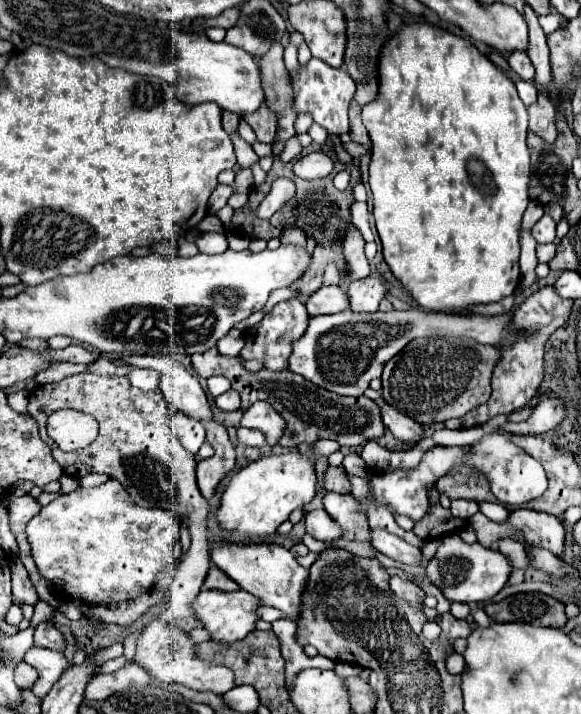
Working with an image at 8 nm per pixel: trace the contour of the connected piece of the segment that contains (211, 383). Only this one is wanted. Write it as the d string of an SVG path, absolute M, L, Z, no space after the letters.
M212 376L208 378L208 392L216 398L220 394L224 394L226 390L230 390L230 380L222 378L222 376Z

